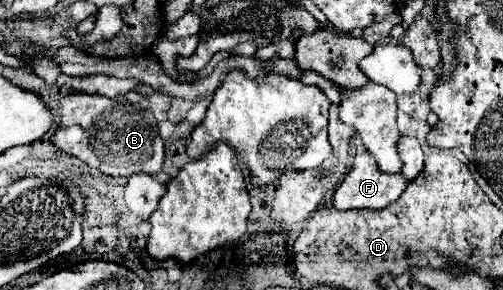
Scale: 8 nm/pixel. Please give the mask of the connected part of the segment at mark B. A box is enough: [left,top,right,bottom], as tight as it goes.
[51,93,165,177]

